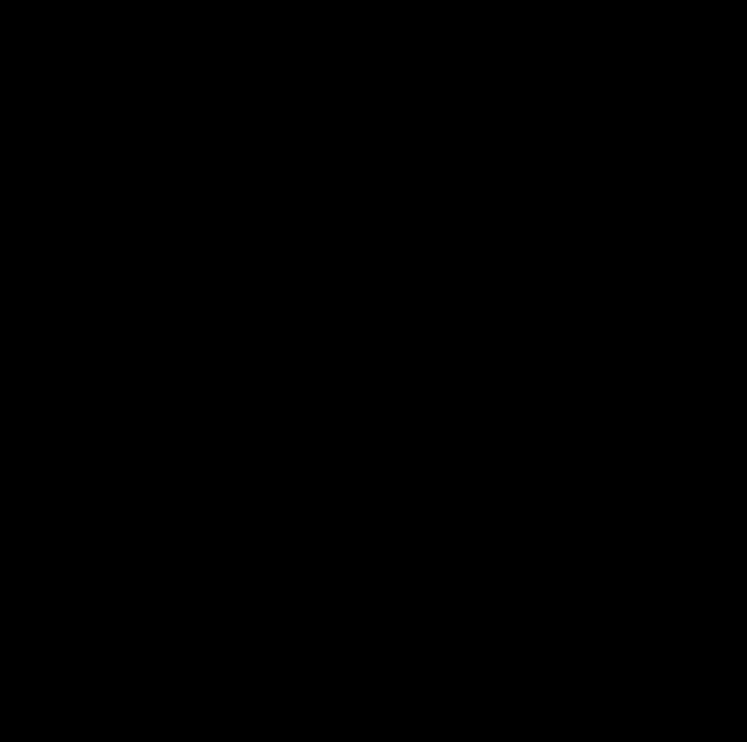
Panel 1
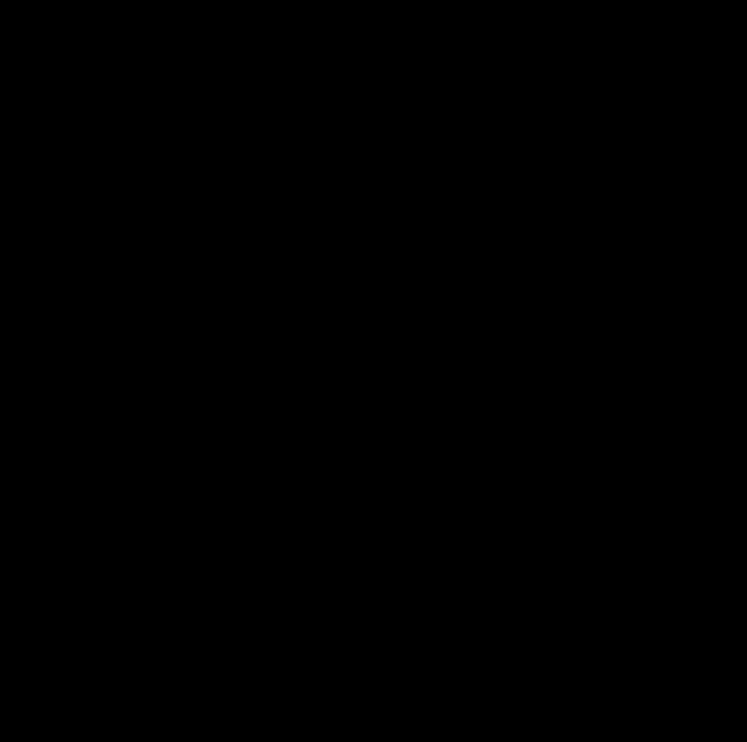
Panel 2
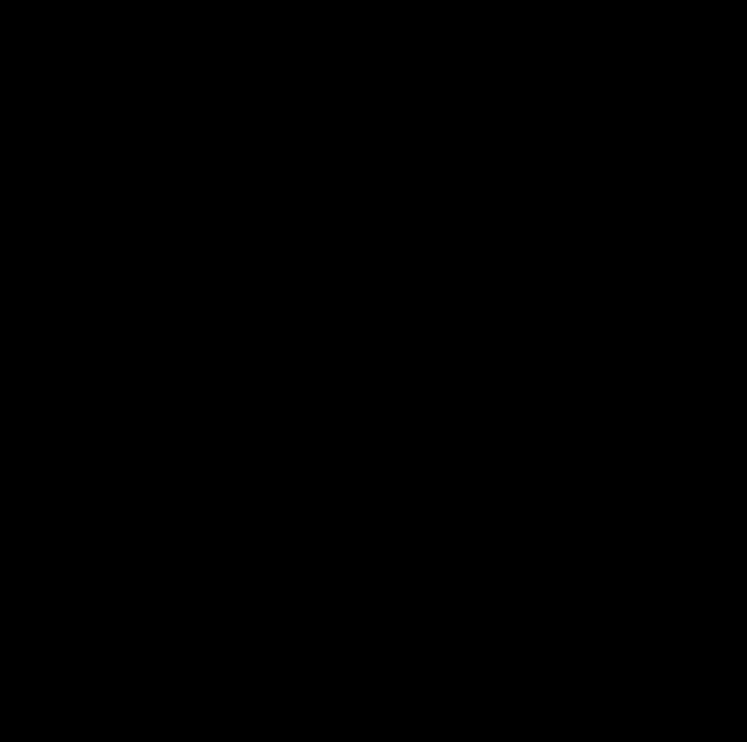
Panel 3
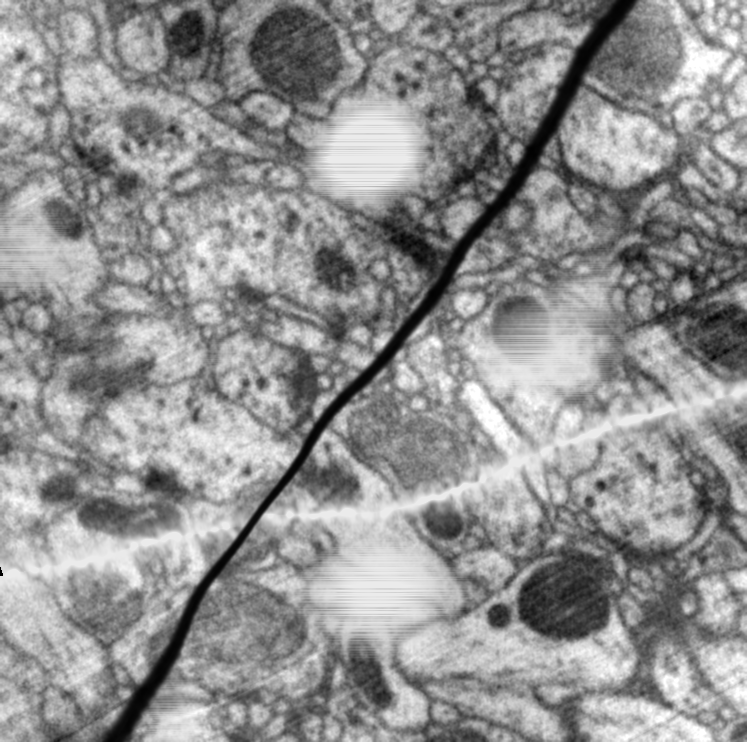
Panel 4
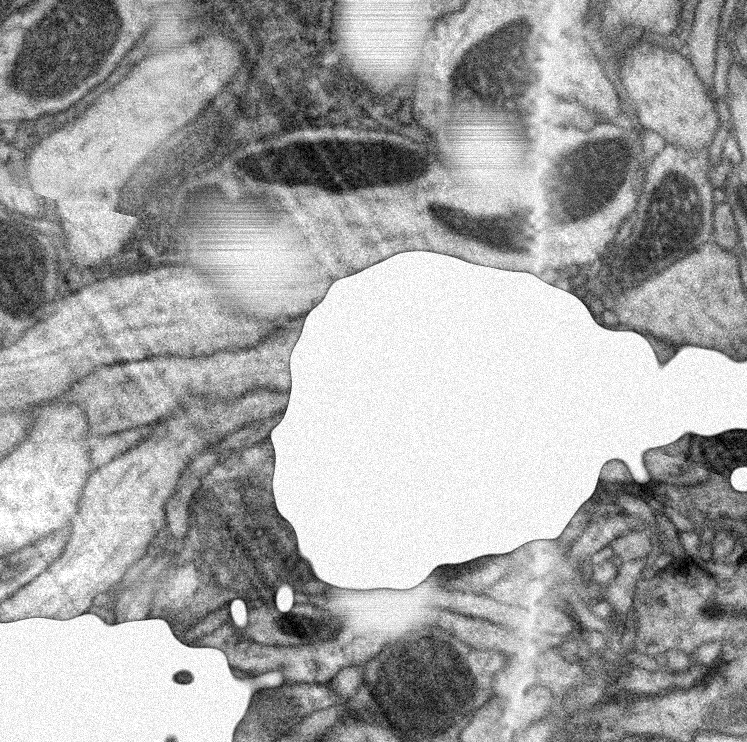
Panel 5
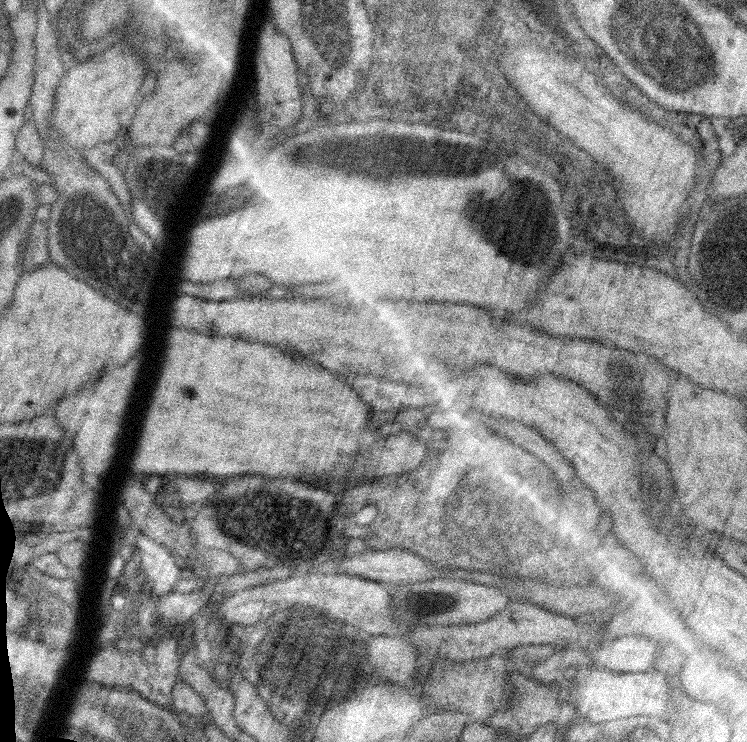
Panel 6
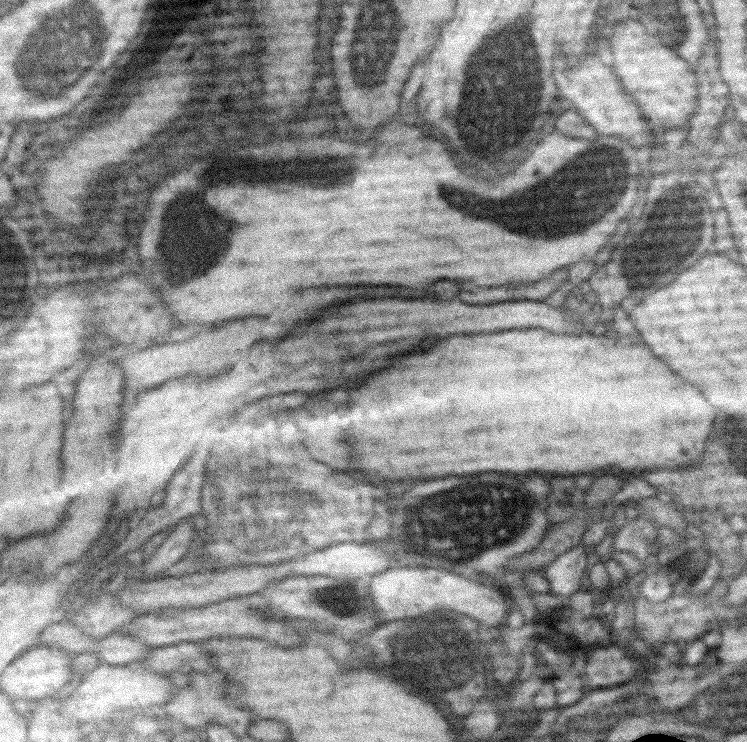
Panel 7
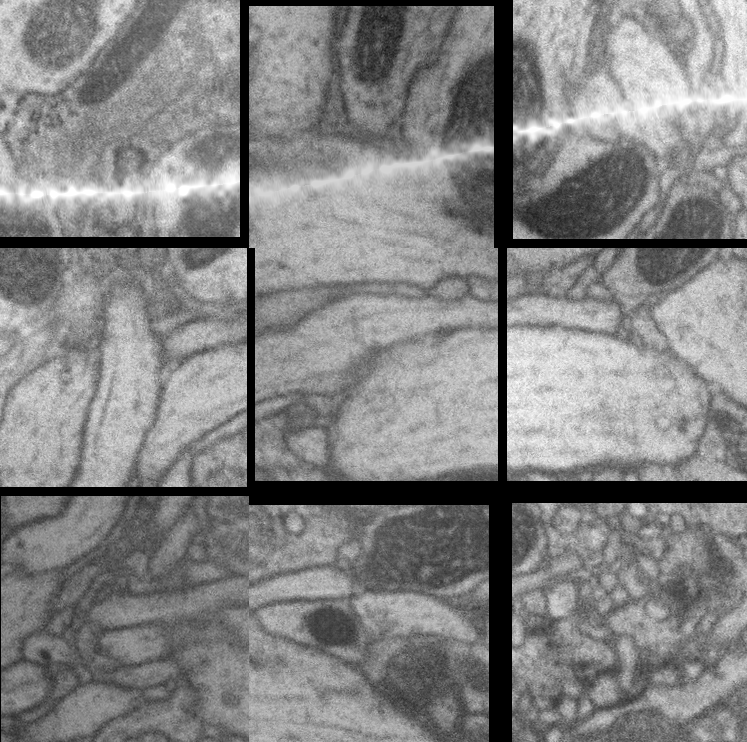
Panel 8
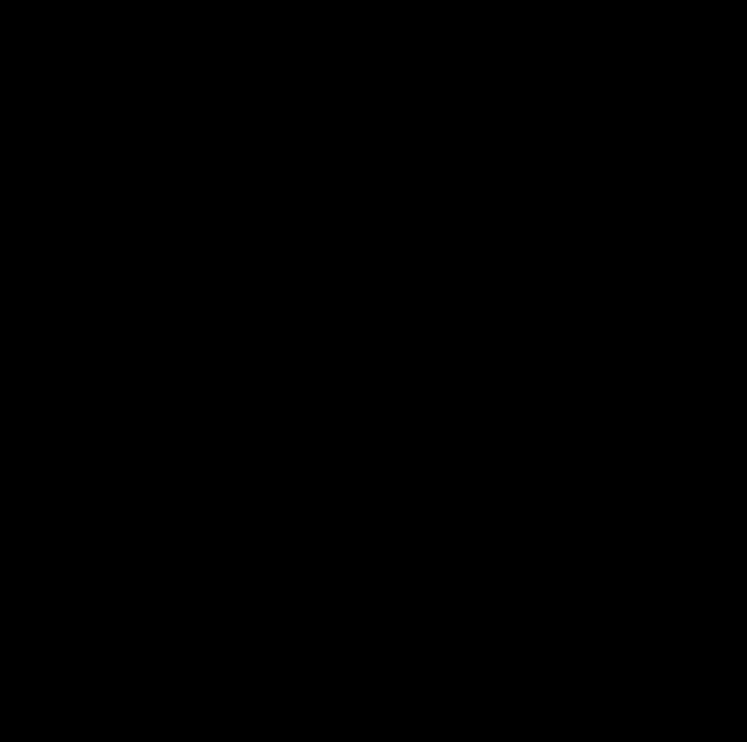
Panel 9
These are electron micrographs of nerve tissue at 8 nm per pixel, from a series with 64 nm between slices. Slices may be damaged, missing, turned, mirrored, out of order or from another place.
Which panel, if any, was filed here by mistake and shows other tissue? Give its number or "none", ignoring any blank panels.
4

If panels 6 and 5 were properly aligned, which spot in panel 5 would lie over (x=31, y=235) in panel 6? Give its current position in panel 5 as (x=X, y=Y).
(x=723, y=218)

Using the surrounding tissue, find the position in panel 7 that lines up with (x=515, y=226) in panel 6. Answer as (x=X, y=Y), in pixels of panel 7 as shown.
(x=203, y=238)

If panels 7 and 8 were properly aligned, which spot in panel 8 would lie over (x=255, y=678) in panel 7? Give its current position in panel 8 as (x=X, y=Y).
(x=244, y=691)

